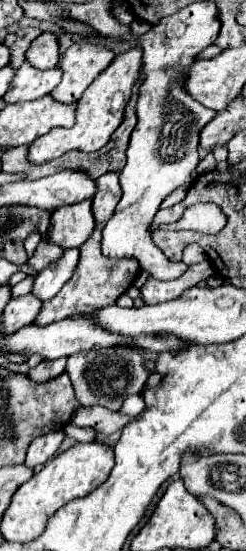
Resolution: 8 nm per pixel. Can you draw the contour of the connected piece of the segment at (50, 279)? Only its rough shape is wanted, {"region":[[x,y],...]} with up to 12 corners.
{"region":[[63,249],[61,261],[47,265],[33,293],[47,301],[73,277],[79,249]]}

